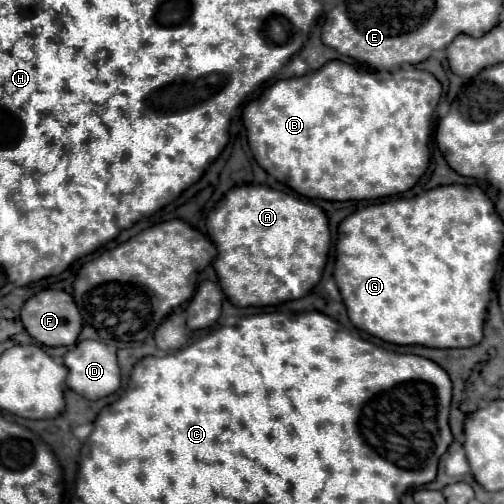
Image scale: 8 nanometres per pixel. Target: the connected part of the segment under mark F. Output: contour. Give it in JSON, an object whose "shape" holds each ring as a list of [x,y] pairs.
{"shape":[[[42,290],[36,296],[32,296],[22,306],[20,320],[26,328],[26,332],[44,346],[70,346],[70,344],[76,344],[78,334],[82,330],[80,312],[78,312],[72,296],[66,294],[64,290]]]}

